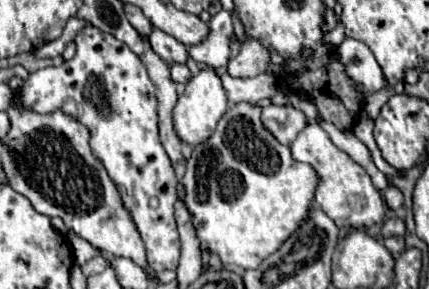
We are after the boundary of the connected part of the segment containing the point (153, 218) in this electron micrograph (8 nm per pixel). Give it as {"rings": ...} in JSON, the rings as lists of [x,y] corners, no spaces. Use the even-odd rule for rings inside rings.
{"rings":[[[85,28],[75,38],[77,54],[63,62],[63,66],[57,68],[43,68],[33,72],[21,90],[21,100],[27,108],[47,114],[57,110],[65,110],[75,120],[85,124],[91,132],[91,148],[93,154],[105,164],[111,180],[115,182],[121,200],[129,214],[133,216],[133,222],[145,242],[147,248],[147,260],[149,266],[155,272],[161,270],[175,270],[179,264],[181,254],[181,242],[179,232],[175,224],[175,202],[177,202],[177,176],[173,172],[173,164],[169,164],[169,156],[165,148],[161,148],[159,140],[159,116],[157,116],[157,94],[153,88],[153,82],[149,80],[149,74],[145,72],[145,64],[141,64],[141,58],[127,46],[121,44],[115,36],[109,36],[107,32],[101,32],[99,28]]]}

